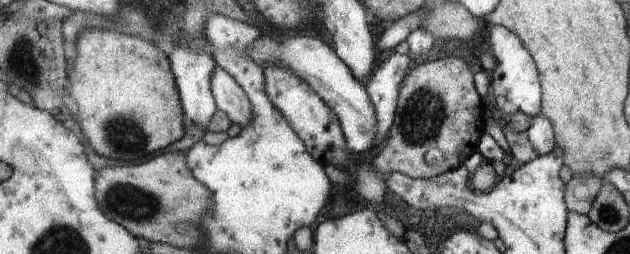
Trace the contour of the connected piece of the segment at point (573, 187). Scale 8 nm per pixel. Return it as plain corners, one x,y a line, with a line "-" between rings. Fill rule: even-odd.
583,176
571,178
566,184
564,195
565,205
569,212
577,212
586,216
593,205
601,187
601,181
597,176

